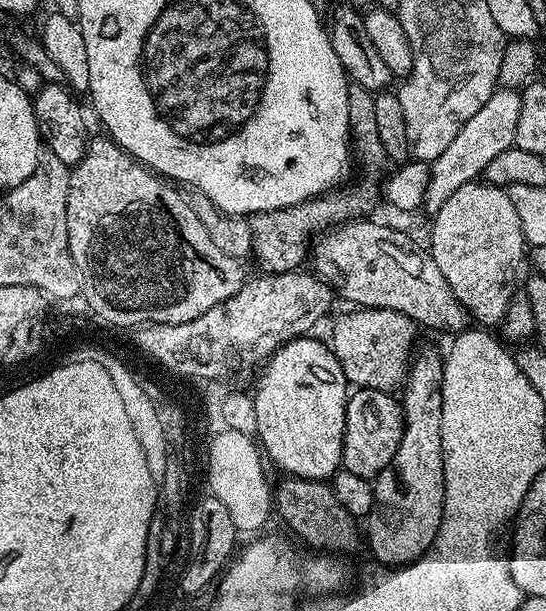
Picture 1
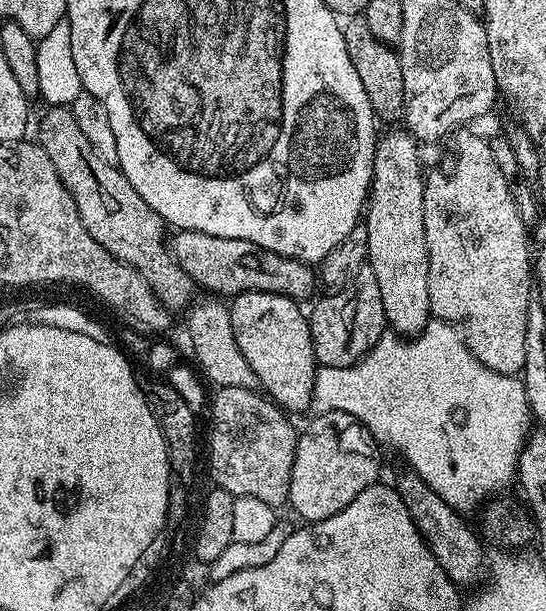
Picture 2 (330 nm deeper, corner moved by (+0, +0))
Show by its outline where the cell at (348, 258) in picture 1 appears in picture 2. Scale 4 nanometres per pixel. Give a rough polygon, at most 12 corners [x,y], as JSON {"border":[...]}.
{"border":[[176,230],[176,265],[205,293],[300,302],[309,265],[245,240]]}

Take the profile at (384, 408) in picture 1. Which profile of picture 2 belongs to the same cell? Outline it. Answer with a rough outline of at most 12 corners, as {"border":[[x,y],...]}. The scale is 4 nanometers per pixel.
{"border":[[322,412],[298,436],[287,501],[325,520],[381,479],[359,420]]}

